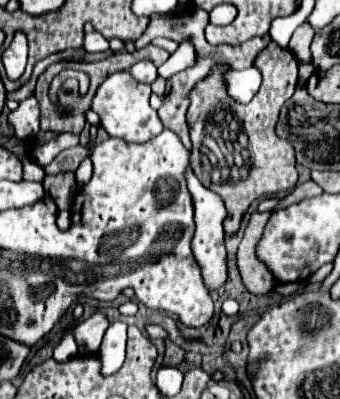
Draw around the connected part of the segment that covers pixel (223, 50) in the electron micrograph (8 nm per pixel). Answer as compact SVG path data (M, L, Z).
M267 34L263 37L255 37L245 41L243 45L209 45L205 37L193 37L193 47L197 53L197 59L205 69L211 69L211 61L223 61L229 63L233 69L245 69L255 63L255 57L271 41Z

